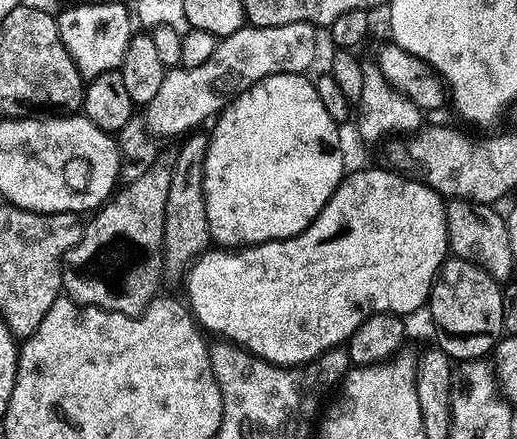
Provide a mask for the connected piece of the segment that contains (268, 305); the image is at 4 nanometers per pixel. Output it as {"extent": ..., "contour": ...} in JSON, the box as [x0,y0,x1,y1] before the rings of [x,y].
{"extent":[186,167,450,367],"contour":[[[372,167],[369,171],[349,170],[345,174],[344,180],[338,185],[338,189],[334,189],[330,201],[326,201],[326,205],[318,213],[318,217],[314,217],[314,221],[310,221],[310,225],[306,225],[306,229],[302,229],[302,233],[298,233],[294,237],[271,239],[268,243],[257,243],[243,249],[209,249],[205,251],[189,267],[186,276],[186,284],[188,283],[186,303],[197,324],[205,332],[214,331],[218,334],[216,336],[225,337],[237,347],[244,347],[252,355],[258,355],[268,363],[274,363],[279,367],[298,367],[305,363],[311,363],[322,353],[347,344],[348,338],[356,332],[358,325],[362,325],[362,321],[366,321],[372,315],[389,311],[392,315],[408,317],[411,311],[416,311],[419,307],[421,310],[427,304],[428,294],[432,292],[432,285],[435,283],[437,275],[440,274],[440,266],[450,255],[446,203],[434,188],[419,178],[409,177],[407,174],[381,167]]]}

